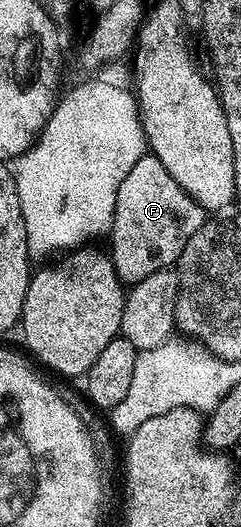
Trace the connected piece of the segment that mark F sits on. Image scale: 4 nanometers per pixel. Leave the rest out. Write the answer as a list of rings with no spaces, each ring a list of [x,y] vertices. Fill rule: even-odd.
[[[144,155],[124,175],[120,191],[116,191],[114,226],[108,234],[108,256],[114,262],[119,280],[132,286],[140,279],[148,279],[161,269],[169,269],[184,251],[188,239],[208,220],[207,210],[200,208],[168,175],[164,163],[152,155]]]

